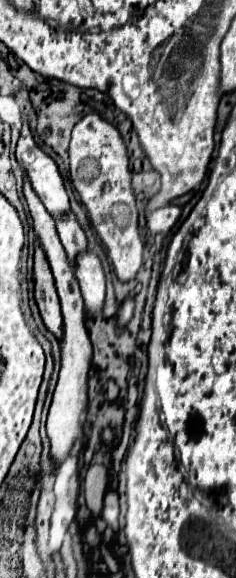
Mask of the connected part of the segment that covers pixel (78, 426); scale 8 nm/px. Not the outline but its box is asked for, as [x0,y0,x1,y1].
[24,175,92,467]

